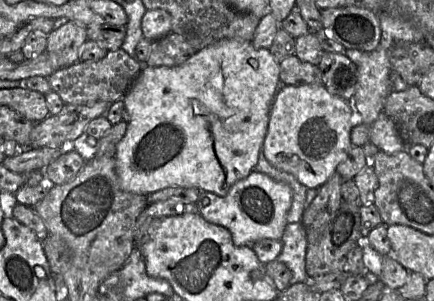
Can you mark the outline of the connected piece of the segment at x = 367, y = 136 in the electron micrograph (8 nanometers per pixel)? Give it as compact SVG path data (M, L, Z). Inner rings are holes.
M385 112L371 125L362 122L356 124L352 128L350 139L353 146L362 147L370 142L387 154L398 153L407 147L395 122Z

